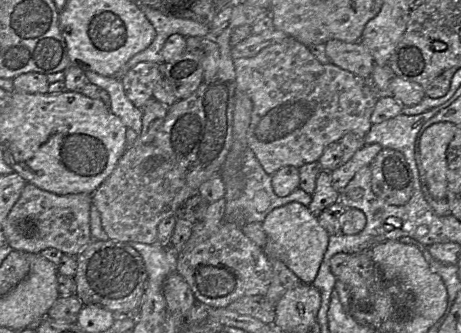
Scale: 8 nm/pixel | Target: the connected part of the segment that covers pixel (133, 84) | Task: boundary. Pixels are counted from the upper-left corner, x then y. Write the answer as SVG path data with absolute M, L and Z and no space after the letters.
M140 62L130 68L120 81L127 98L142 109L153 99L154 87L162 78L162 63Z

